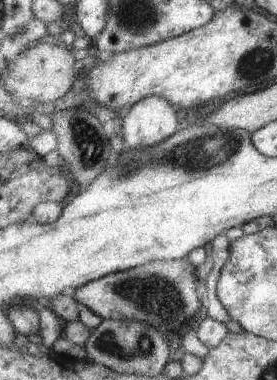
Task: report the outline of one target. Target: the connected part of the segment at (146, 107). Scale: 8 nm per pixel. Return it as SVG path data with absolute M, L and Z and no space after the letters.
M147 96L134 104L122 123L125 147L152 148L178 132L178 110L161 96Z

